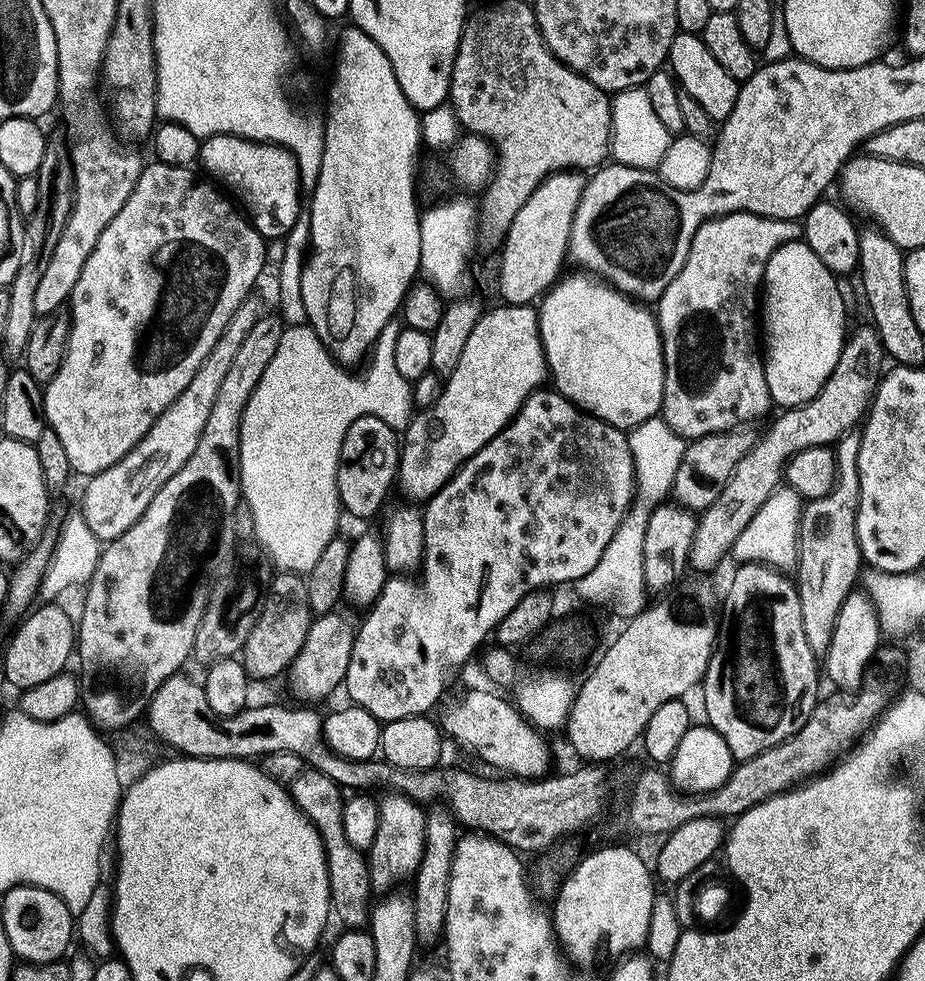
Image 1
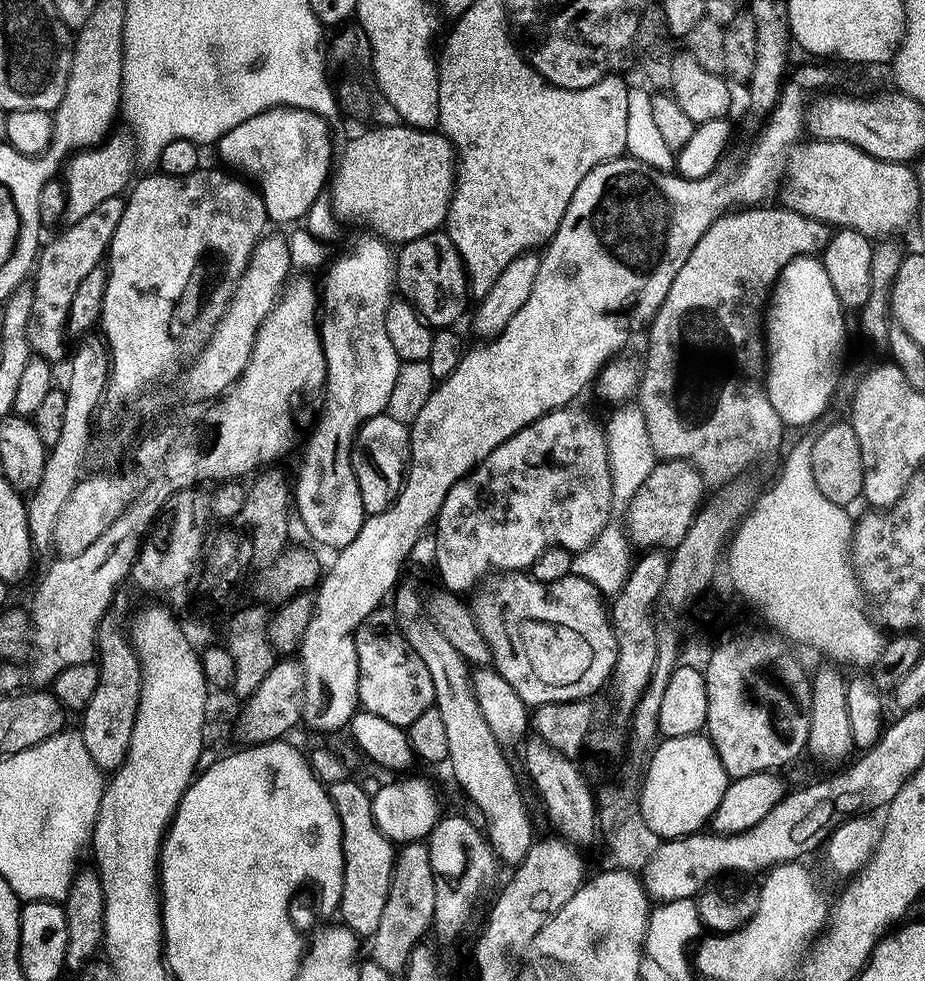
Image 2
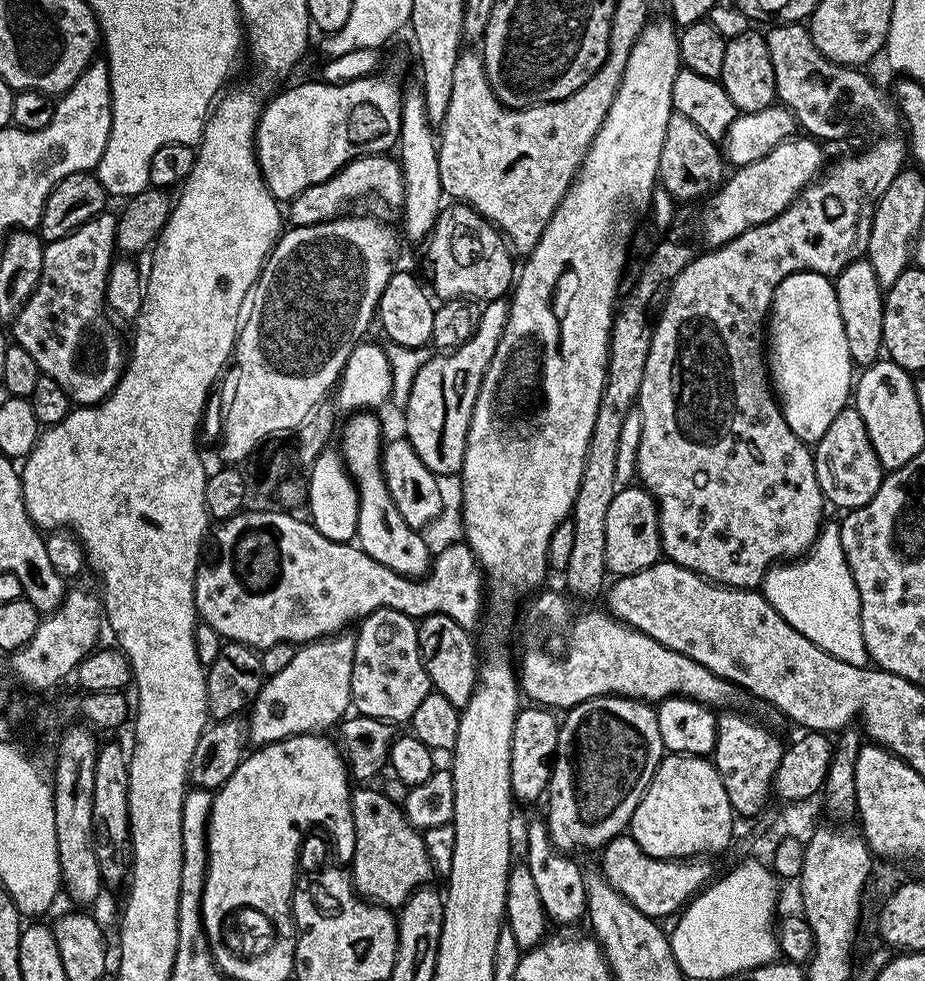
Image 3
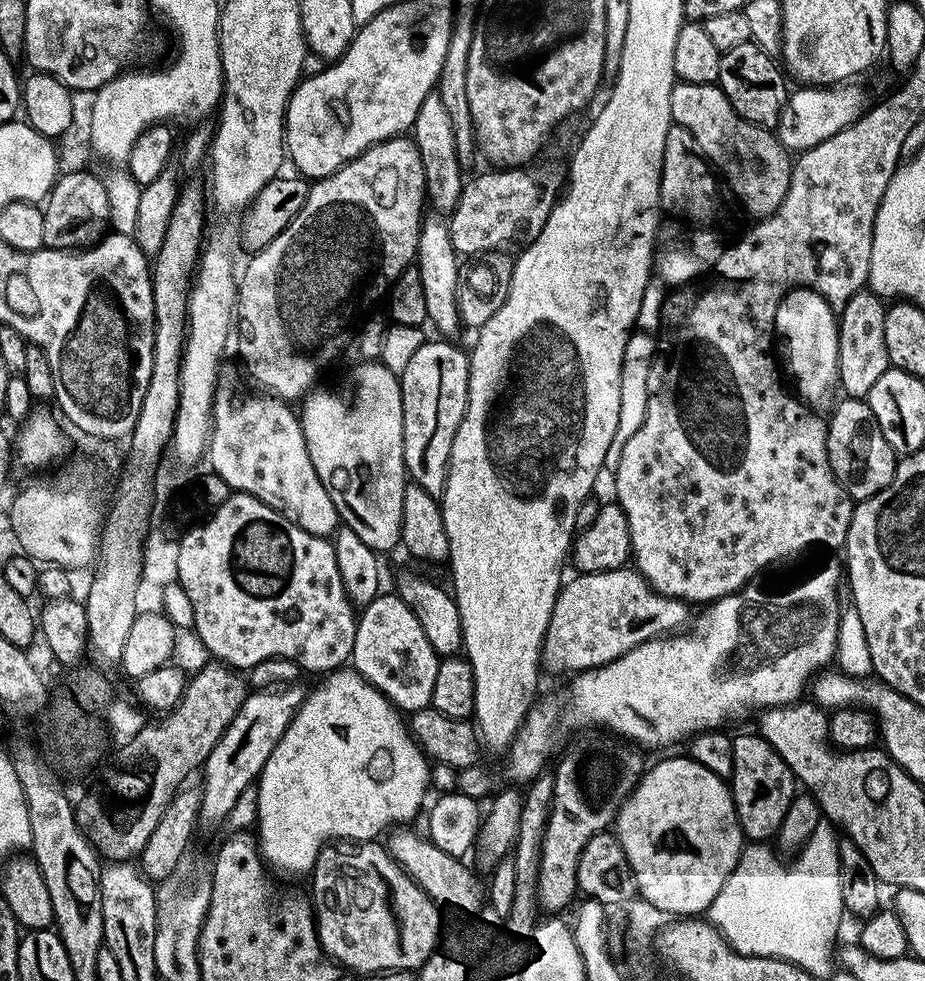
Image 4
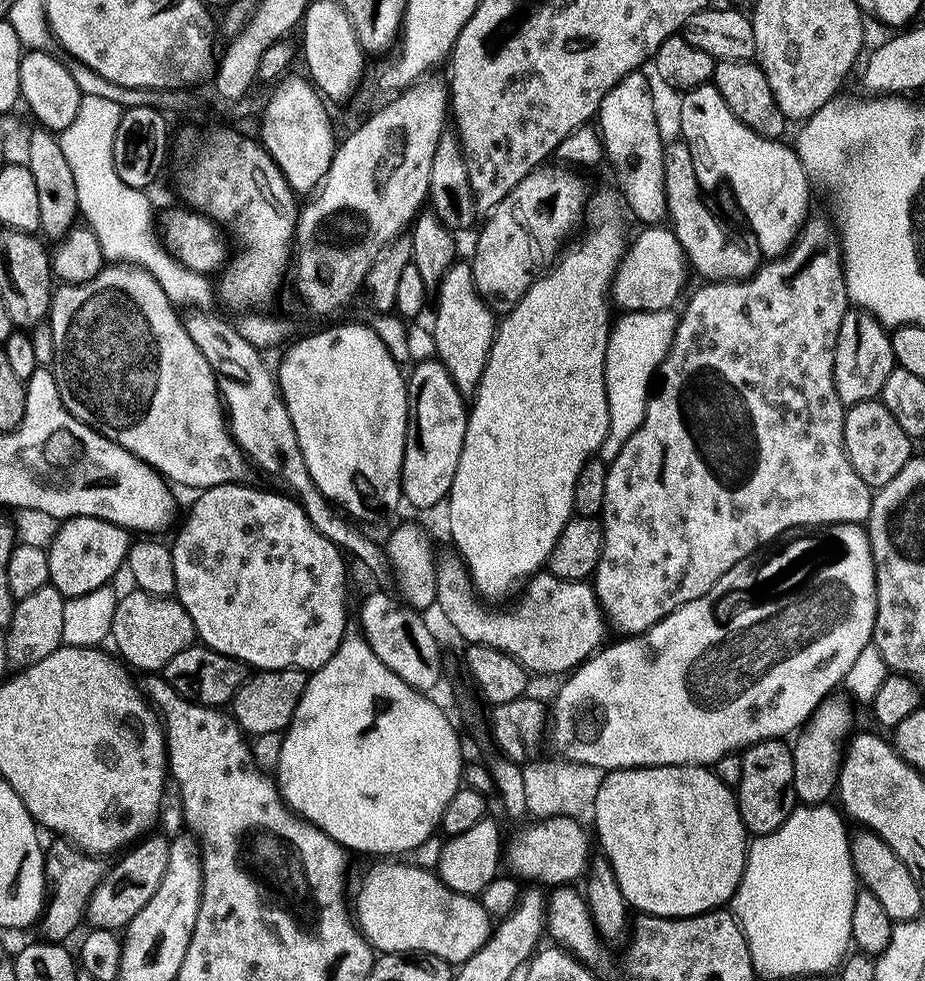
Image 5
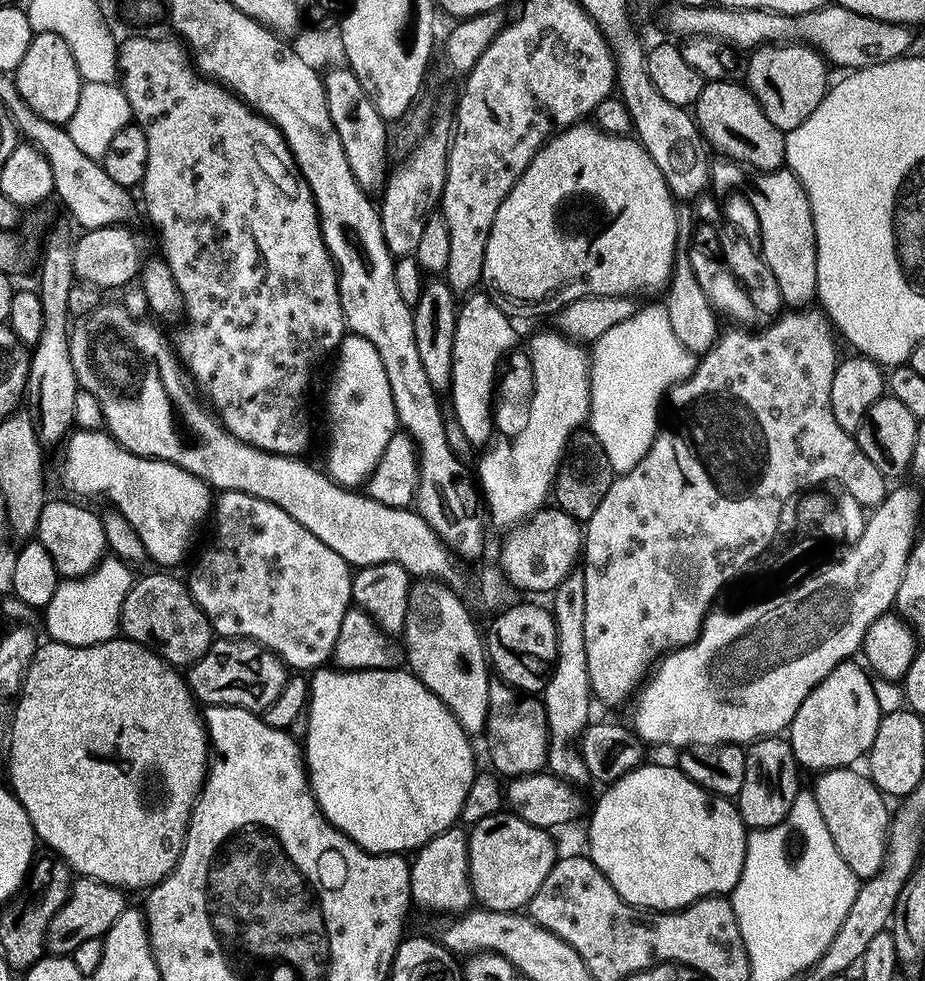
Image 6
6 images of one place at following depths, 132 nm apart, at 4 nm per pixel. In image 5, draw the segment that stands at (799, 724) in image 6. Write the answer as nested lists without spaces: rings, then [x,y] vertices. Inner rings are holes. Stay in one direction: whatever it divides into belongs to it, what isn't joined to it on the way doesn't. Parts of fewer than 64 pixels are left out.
[[[828,698],[818,705],[799,733],[800,738],[792,746],[793,795],[805,805],[825,803],[833,795],[839,777],[842,751],[852,716],[849,708],[840,700]]]

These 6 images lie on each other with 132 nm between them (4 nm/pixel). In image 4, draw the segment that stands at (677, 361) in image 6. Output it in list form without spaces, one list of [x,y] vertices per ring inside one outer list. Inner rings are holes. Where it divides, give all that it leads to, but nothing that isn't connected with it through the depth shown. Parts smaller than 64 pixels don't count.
[[[659,282],[649,283],[646,294],[642,298],[642,306],[638,310],[638,318],[636,319],[636,328],[632,337],[626,342],[626,350],[622,358],[622,407],[618,410],[618,430],[614,434],[614,442],[612,449],[606,454],[606,465],[609,469],[616,469],[618,466],[618,458],[622,446],[626,446],[633,434],[638,430],[638,426],[642,426],[642,422],[646,418],[646,406],[648,405],[648,383],[650,382],[650,370],[652,369],[652,359],[656,356],[658,340],[653,334],[659,333],[662,328],[662,309],[666,299],[665,285]]]

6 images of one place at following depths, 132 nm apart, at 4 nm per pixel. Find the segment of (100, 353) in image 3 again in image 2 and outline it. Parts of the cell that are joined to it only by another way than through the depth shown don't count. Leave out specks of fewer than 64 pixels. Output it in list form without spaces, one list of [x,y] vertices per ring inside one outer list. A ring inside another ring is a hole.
[[[120,196],[106,198],[94,210],[90,210],[90,214],[86,214],[78,222],[68,224],[65,232],[58,233],[49,244],[47,241],[41,247],[34,265],[36,293],[28,327],[28,341],[35,355],[46,358],[49,362],[63,358],[68,311],[74,292],[81,285],[82,278],[105,259],[114,238],[114,230],[118,230],[118,222],[122,222],[123,209],[124,200]]]

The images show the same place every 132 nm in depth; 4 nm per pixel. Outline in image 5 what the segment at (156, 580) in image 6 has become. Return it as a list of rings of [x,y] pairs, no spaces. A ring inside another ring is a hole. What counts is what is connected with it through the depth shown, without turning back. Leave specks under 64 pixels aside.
[[[131,590],[116,601],[112,619],[111,639],[116,639],[116,648],[124,655],[125,665],[133,664],[141,668],[141,673],[156,674],[163,670],[167,663],[183,648],[197,639],[194,622],[186,614],[180,601],[175,598],[151,596],[139,590]]]

